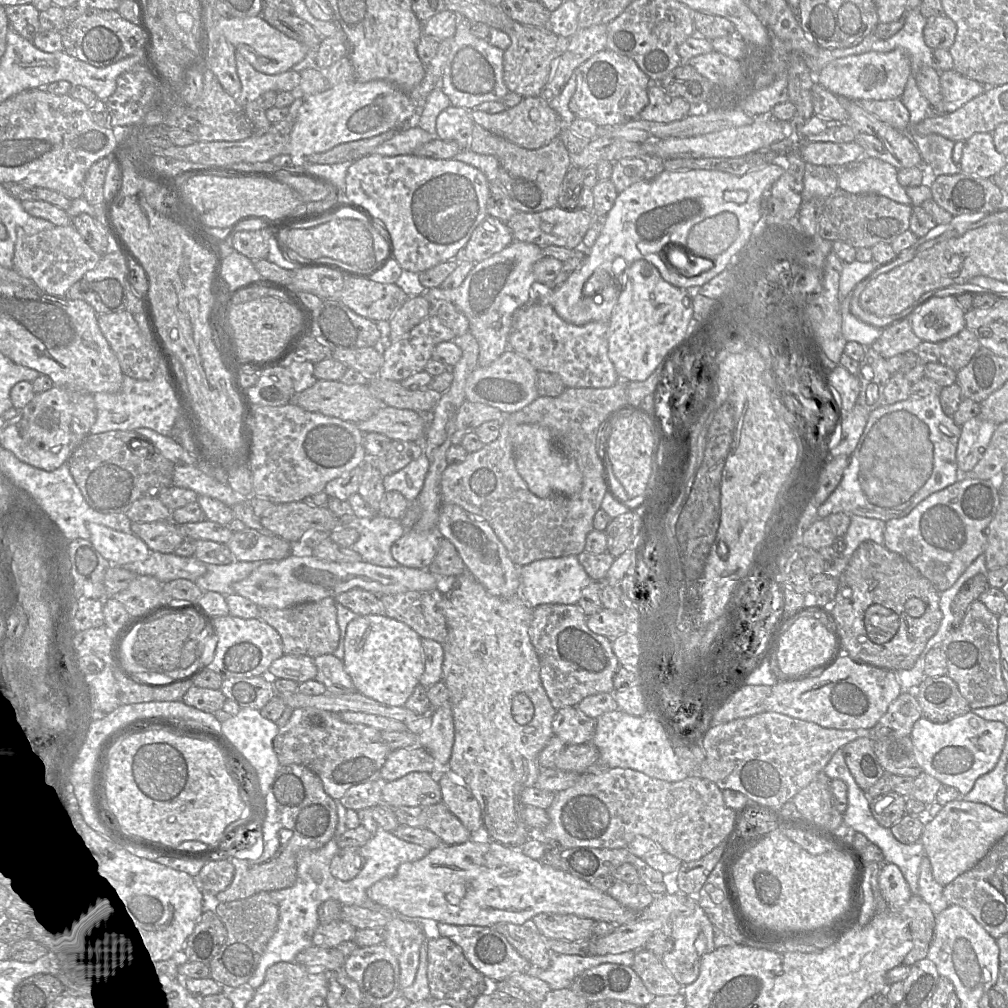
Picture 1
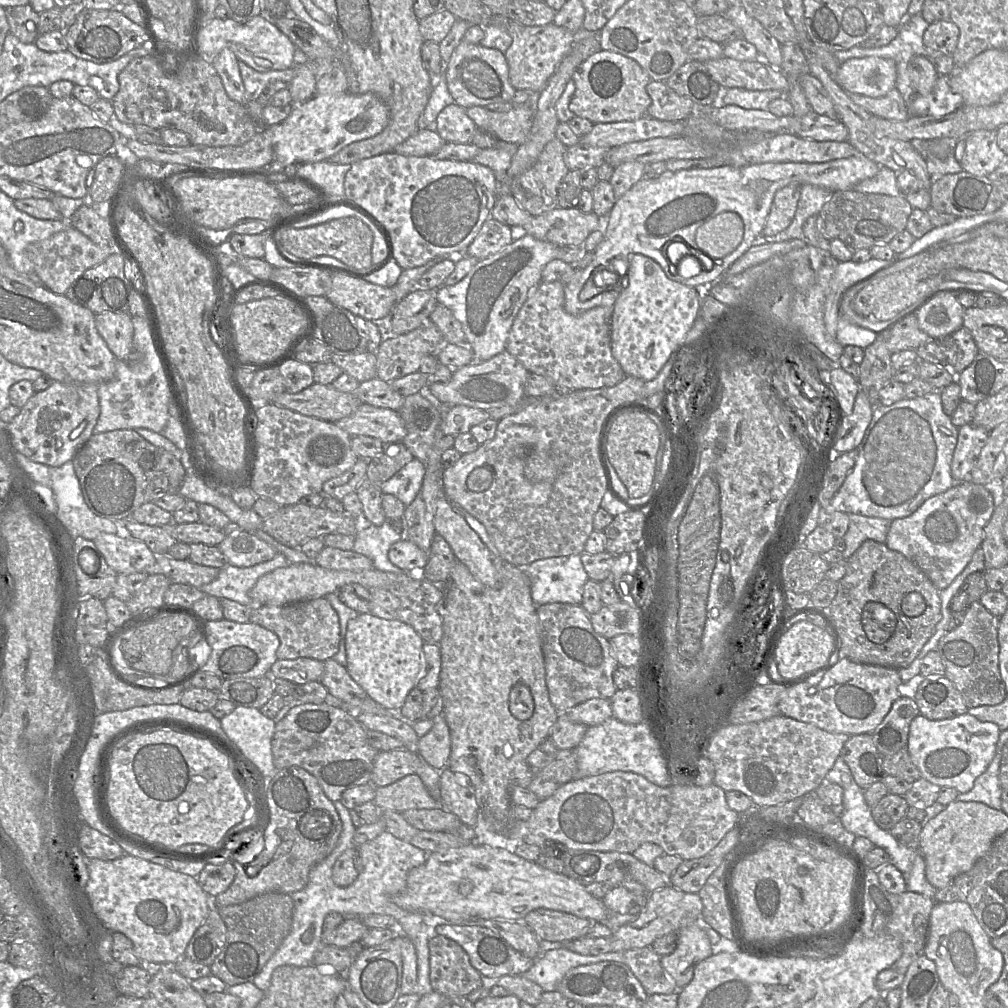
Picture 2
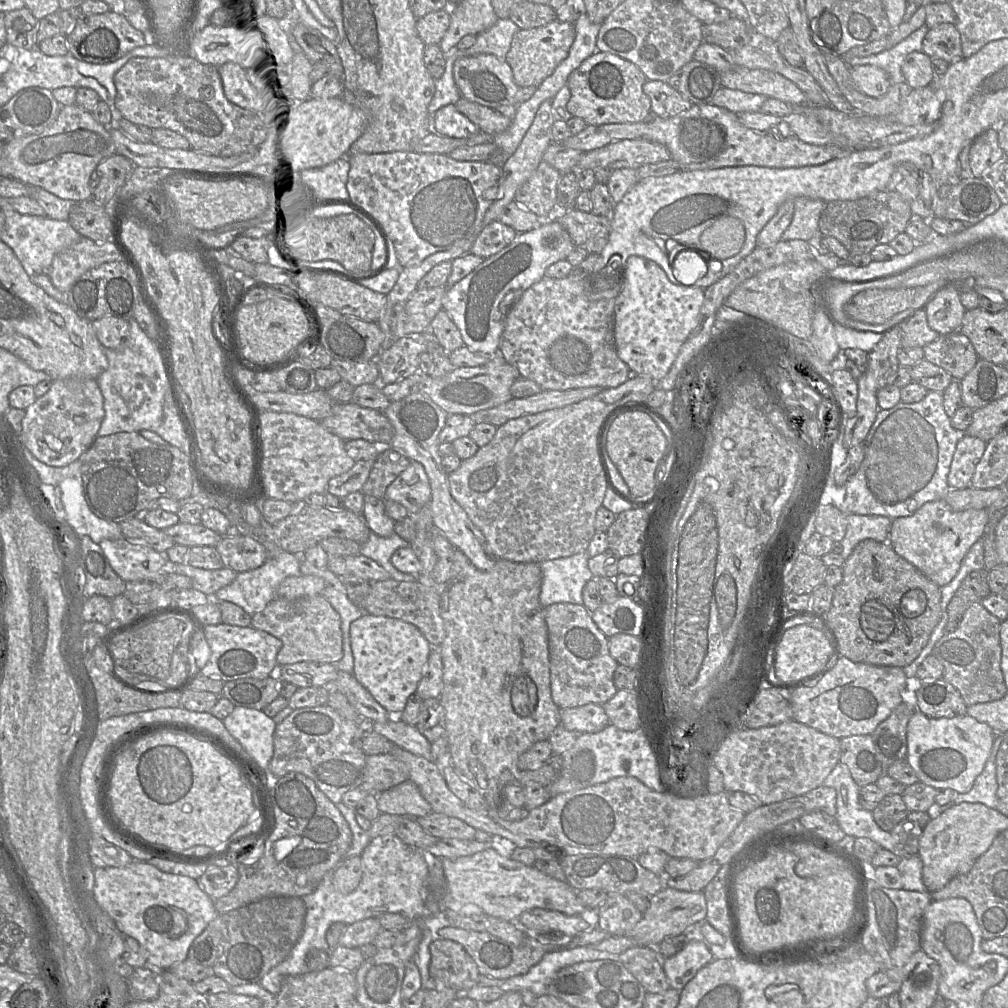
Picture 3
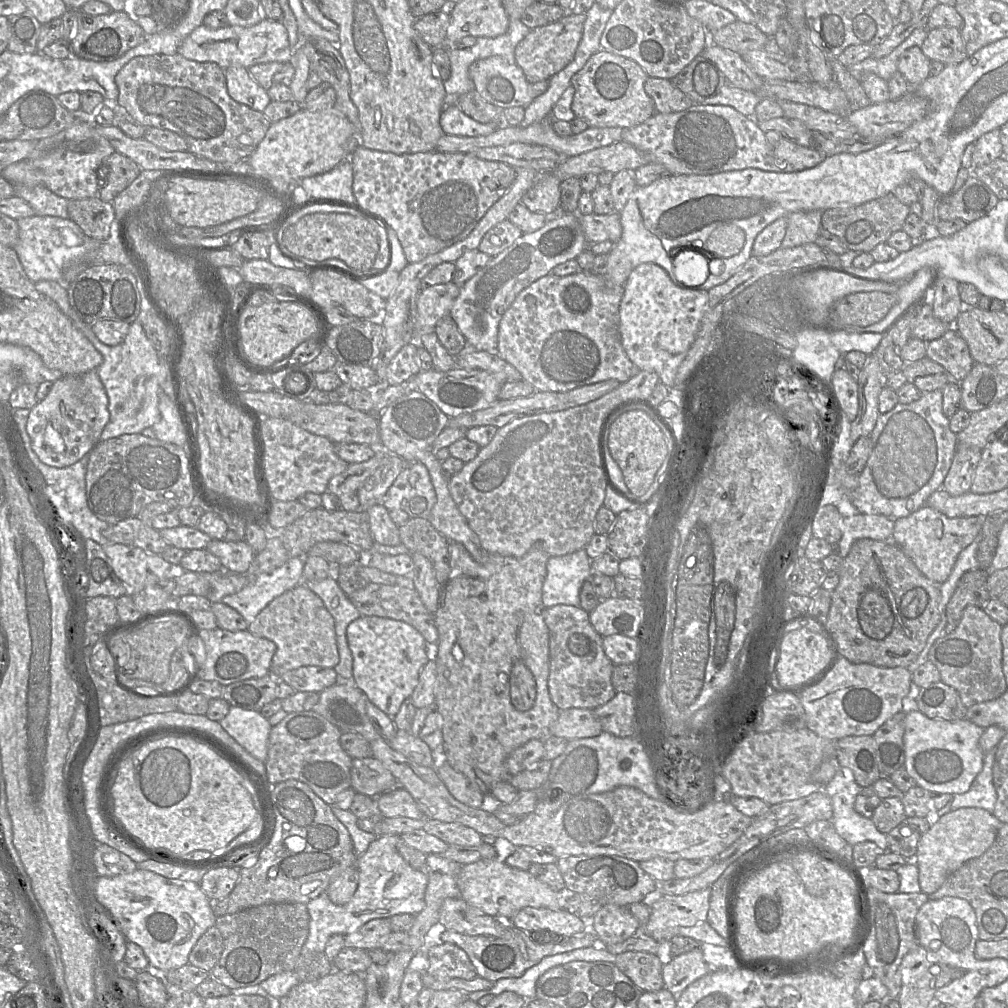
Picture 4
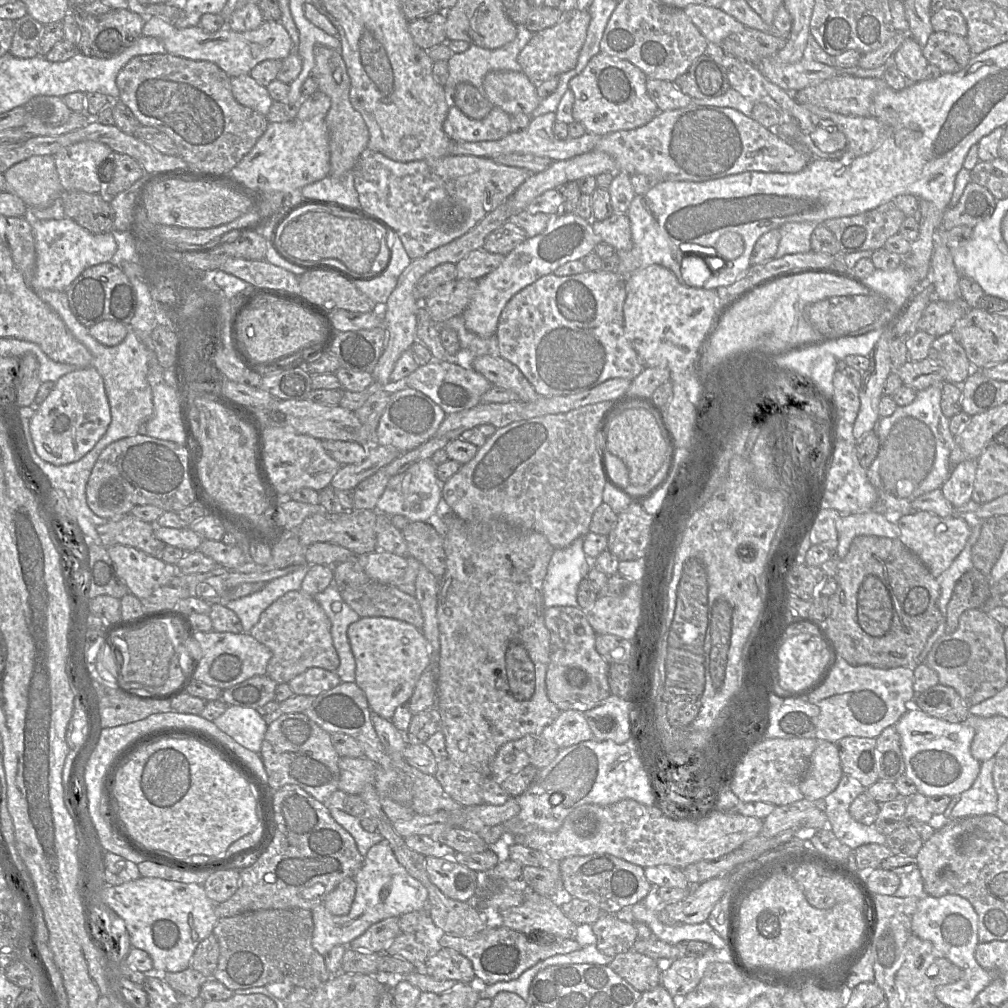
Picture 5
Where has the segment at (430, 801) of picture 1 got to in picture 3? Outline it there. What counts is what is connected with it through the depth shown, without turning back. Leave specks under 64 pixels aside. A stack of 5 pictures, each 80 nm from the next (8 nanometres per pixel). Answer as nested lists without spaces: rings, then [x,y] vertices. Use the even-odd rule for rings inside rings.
[[[411,780],[377,794],[377,804],[381,813],[392,815],[418,818],[432,812],[431,805]]]

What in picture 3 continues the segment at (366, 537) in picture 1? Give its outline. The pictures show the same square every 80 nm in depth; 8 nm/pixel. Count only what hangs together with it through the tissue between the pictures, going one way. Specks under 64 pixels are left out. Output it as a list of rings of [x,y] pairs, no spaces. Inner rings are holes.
[[[370,532],[368,540],[360,546],[360,554],[376,561],[396,581],[415,581],[417,575],[401,572],[391,562],[393,553],[406,546],[409,546],[409,543],[395,532],[389,537],[381,537]]]

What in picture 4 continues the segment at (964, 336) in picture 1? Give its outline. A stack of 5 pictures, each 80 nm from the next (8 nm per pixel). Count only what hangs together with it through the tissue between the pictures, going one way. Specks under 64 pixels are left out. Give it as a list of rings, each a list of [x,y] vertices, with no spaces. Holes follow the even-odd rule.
[[[953,325],[942,337],[926,344],[925,357],[942,366],[950,379],[958,383],[974,365],[965,340],[953,329]]]

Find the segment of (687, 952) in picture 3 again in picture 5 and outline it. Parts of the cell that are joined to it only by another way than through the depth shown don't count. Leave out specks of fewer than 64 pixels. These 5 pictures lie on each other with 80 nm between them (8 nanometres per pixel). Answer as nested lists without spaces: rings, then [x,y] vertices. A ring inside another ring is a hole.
[[[677,958],[672,965],[661,972],[660,984],[670,993],[671,996],[685,996],[696,990],[700,983],[699,966],[696,958]]]

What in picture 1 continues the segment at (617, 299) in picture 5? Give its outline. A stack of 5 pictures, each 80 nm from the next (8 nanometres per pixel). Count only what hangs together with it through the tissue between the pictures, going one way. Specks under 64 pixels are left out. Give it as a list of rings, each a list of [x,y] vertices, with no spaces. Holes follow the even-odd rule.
[[[529,303],[517,313],[509,335],[509,349],[526,358],[537,371],[557,374],[566,388],[609,388],[620,380],[608,357],[608,323],[570,324],[561,319],[549,304]]]

